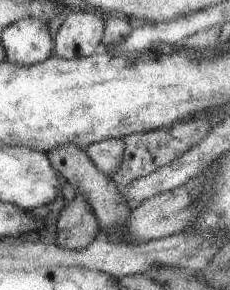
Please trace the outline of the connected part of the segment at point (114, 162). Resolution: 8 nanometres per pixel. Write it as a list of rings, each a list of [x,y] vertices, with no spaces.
[[[123,137],[119,139],[104,139],[86,147],[86,156],[89,161],[103,176],[110,178],[111,174],[117,174],[117,168],[121,166],[123,156]]]

